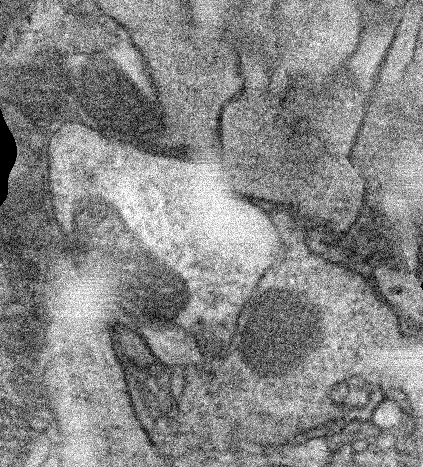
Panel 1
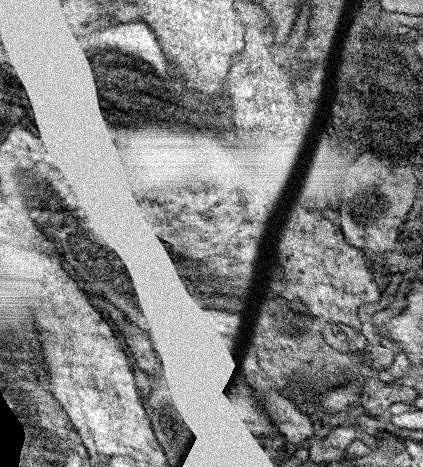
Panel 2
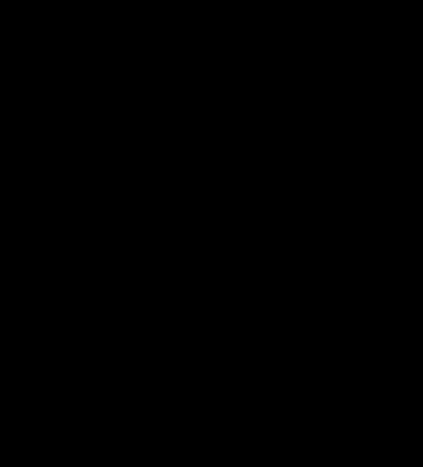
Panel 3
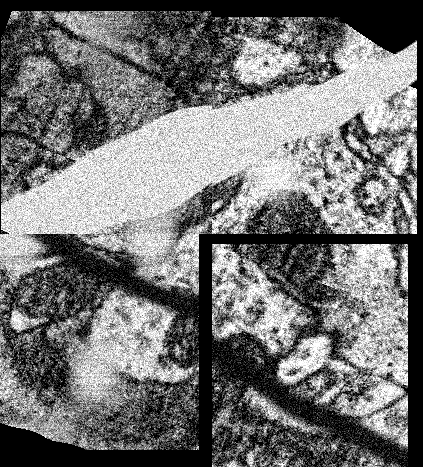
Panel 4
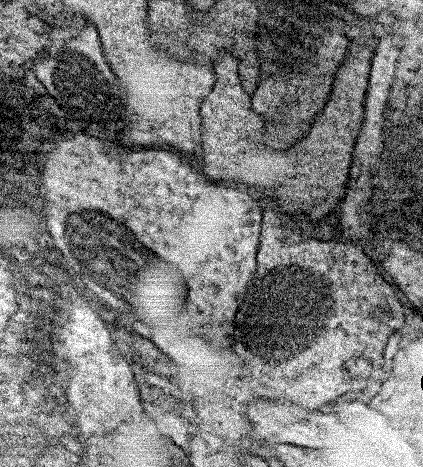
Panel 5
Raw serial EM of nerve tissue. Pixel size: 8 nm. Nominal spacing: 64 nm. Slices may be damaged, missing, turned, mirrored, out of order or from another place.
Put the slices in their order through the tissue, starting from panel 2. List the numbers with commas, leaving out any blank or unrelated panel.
2, 1, 4, 5

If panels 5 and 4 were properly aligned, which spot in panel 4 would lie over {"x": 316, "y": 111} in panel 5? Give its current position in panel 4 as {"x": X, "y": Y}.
{"x": 92, "y": 96}

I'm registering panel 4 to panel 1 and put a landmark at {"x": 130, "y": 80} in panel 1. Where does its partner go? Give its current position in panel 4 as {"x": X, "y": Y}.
{"x": 53, "y": 265}

